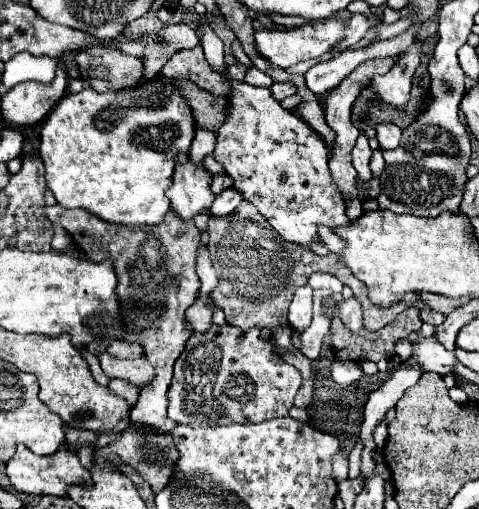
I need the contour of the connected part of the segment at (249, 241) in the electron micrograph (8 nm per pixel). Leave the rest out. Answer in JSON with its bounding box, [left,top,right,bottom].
[208,202,408,332]

